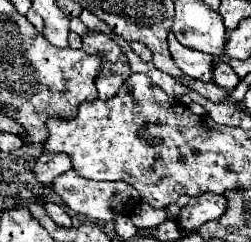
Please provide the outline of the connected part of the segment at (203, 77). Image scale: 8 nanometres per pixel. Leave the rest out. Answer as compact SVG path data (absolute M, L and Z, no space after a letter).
M168 35L168 45L174 63L190 77L190 79L200 79L200 81L210 81L212 79L212 55L200 53L194 49L188 49L178 43L174 35Z

